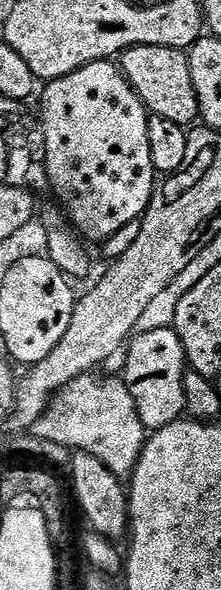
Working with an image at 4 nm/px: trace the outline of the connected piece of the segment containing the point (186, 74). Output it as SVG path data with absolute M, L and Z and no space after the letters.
M134 46L130 50L122 51L120 69L151 115L164 117L165 120L174 121L185 128L193 127L193 122L199 121L196 88L192 88L190 59L183 51L155 46Z

